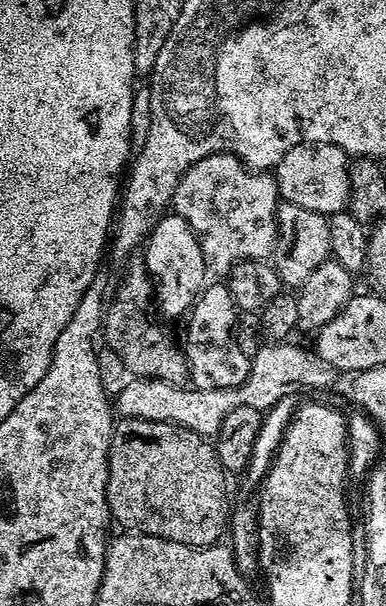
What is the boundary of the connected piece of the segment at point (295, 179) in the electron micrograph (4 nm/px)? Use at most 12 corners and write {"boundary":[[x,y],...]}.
{"boundary":[[297,145],[274,166],[282,201],[323,215],[350,200],[348,154]]}

